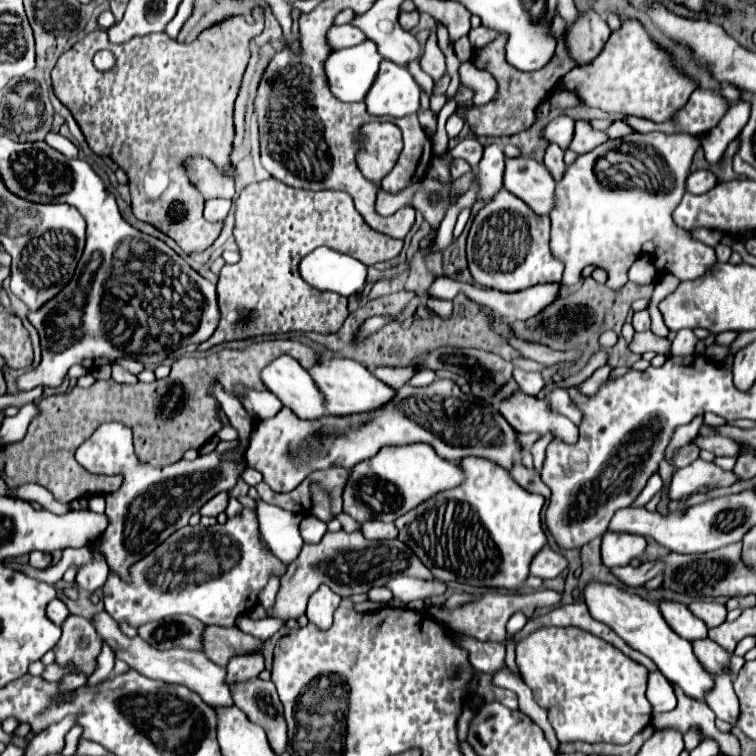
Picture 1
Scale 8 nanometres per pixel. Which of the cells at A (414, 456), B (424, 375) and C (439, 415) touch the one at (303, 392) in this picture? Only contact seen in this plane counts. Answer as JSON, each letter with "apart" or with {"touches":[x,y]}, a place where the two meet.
{"A":"apart","B":"apart","C":{"touches":[303,418]}}

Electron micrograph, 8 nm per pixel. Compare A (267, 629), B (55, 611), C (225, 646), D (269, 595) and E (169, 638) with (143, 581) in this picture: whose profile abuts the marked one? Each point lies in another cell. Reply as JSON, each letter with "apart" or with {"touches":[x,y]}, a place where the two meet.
{"A":{"touches":[238,615]},"B":"apart","C":{"touches":[220,625]},"D":{"touches":[265,585]},"E":{"touches":[172,615]}}

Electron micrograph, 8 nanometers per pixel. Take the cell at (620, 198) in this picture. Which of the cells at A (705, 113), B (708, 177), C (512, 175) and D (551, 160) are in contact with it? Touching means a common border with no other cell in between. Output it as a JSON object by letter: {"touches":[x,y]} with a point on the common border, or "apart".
{"A":{"touches":[681,134]},"B":{"touches":[685,180]},"C":{"touches":[554,198]},"D":{"touches":[563,174]}}

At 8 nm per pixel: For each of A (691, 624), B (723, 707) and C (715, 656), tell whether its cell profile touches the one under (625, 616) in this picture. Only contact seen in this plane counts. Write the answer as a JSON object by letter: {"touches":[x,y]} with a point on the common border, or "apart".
{"A":{"touches":[671,626]},"B":{"touches":[712,687]},"C":{"touches":[697,658]}}

